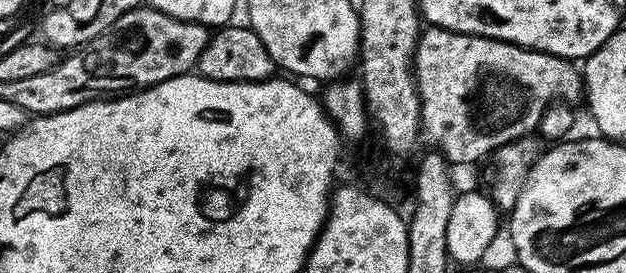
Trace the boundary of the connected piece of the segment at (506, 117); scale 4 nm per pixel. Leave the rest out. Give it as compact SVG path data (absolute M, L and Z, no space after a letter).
M427 27L422 30L419 42L415 48L413 58L413 76L415 88L419 90L419 102L421 103L421 129L424 134L431 136L431 141L436 150L447 158L452 166L471 165L474 161L482 162L484 159L497 152L501 147L505 147L514 141L520 141L522 137L534 134L539 128L541 119L545 111L553 104L559 102L575 103L581 97L581 73L575 69L570 60L566 57L554 57L548 53L542 53L536 49L522 49L519 45L514 45L508 41L498 41L492 37L478 37L472 33L454 33L448 29L436 29Z

